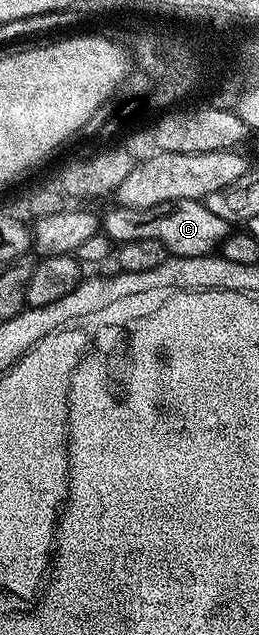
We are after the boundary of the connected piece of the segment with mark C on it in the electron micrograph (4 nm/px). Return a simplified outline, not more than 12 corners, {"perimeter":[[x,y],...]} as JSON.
{"perimeter":[[206,201],[116,205],[101,218],[112,243],[159,240],[168,255],[206,258],[229,224]]}

